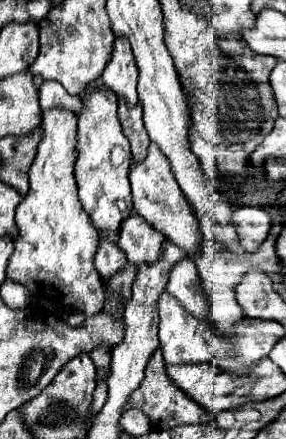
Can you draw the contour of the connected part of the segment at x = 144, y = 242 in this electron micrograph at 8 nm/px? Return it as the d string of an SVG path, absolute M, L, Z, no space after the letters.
M133 213L121 223L117 245L125 251L129 263L153 265L161 257L161 247L165 241L167 239L161 231L153 229L143 217Z

